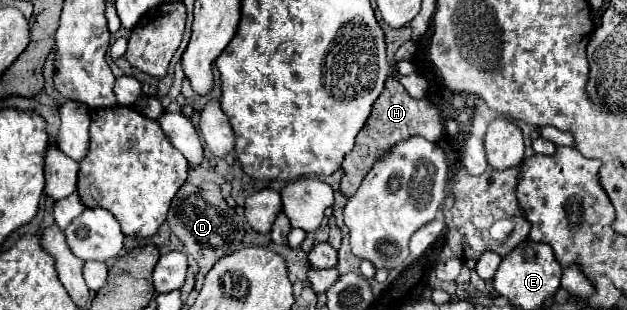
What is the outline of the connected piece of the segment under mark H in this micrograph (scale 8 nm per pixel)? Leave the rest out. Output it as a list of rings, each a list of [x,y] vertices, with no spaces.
[[[388,79],[382,95],[376,99],[370,119],[368,123],[362,127],[360,131],[360,139],[356,143],[356,147],[344,157],[342,161],[342,181],[340,181],[340,191],[350,197],[354,195],[354,191],[358,189],[358,185],[362,183],[364,175],[372,169],[372,163],[392,145],[398,143],[404,137],[412,137],[412,135],[420,135],[426,137],[428,141],[436,141],[442,135],[442,121],[440,121],[440,113],[438,109],[428,101],[428,99],[414,99],[406,93],[406,89],[394,81]]]

